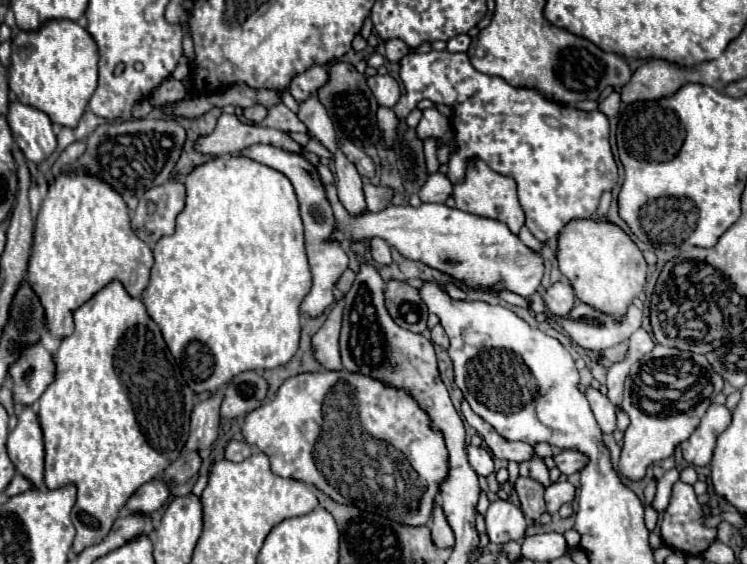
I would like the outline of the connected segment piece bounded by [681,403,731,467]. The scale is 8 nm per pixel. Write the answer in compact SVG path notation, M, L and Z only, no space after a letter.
M713 403L707 409L707 413L703 415L695 433L685 443L681 443L683 459L695 467L709 465L713 449L715 449L717 435L723 433L729 423L731 423L731 411L725 405Z

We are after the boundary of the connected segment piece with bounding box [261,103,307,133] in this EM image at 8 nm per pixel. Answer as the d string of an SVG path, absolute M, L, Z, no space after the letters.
M283 103L269 109L269 117L265 117L261 121L261 127L273 127L273 129L279 129L279 131L285 131L285 133L297 133L297 131L307 133L307 127Z

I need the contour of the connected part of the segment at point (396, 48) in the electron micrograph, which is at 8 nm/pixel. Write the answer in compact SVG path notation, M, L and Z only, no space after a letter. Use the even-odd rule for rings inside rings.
M389 39L389 41L385 43L385 49L387 49L385 57L387 57L389 61L393 61L393 63L399 63L405 55L409 55L409 45L403 43L403 41L399 41L399 39Z

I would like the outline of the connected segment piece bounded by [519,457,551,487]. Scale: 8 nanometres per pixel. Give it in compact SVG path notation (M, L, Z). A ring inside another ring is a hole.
M533 457L525 463L519 463L519 471L523 477L529 477L529 479L535 479L539 481L543 487L547 487L551 481L549 481L549 471L547 467L543 465L543 461L539 457Z

